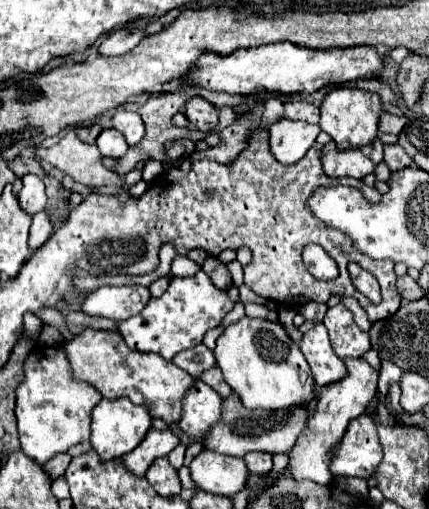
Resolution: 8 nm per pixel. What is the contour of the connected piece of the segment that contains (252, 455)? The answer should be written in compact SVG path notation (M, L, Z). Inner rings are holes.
M249 452L243 460L247 464L247 470L255 476L263 476L273 468L273 456L267 452Z

